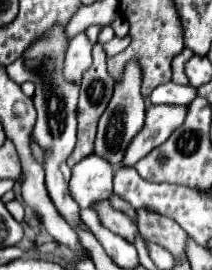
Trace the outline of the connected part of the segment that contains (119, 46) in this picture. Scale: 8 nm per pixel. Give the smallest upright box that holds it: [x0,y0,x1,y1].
[103,36,131,56]

